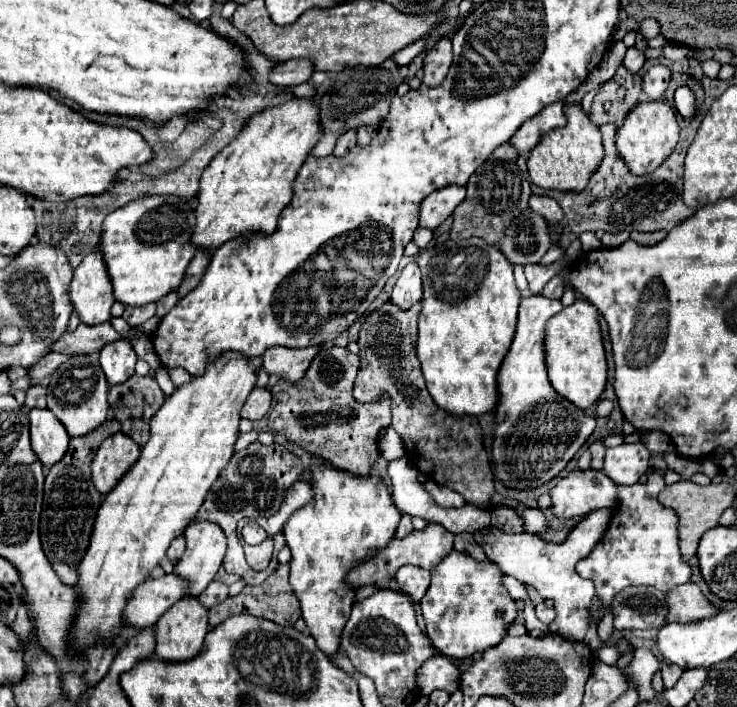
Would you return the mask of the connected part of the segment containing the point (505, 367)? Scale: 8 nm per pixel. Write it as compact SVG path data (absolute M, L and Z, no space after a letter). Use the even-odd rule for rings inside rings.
M541 294L523 298L521 306L519 306L519 322L517 322L517 332L515 332L513 344L499 368L499 376L497 376L499 400L497 400L497 408L495 408L495 432L493 432L491 456L495 462L497 480L513 490L533 490L533 488L543 486L551 478L555 478L595 430L595 418L585 414L577 406L573 406L569 400L561 398L547 380L545 352L543 352L543 330L545 330L545 322L561 310L563 310L563 304L559 300L549 300Z

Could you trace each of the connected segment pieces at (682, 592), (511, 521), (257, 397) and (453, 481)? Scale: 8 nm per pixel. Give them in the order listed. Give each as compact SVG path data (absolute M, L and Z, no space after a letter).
M687 582L665 592L665 602L669 606L669 618L665 622L695 622L701 618L711 618L717 608L701 594L699 586Z
M499 506L491 512L491 524L510 534L525 532L519 514L513 508L505 508L505 506Z
M253 388L253 392L249 394L247 402L241 408L241 418L247 420L261 420L269 414L271 410L271 392L267 388Z
M385 302L381 308L377 308L373 314L367 316L367 320L361 326L359 332L359 358L361 358L361 368L355 380L353 396L357 402L377 402L381 400L383 394L389 394L391 400L391 412L393 412L393 422L391 426L403 436L407 458L415 464L415 468L421 474L427 474L429 480L433 480L439 486L447 486L455 492L459 492L469 504L477 508L487 508L491 504L491 498L495 496L495 484L493 484L493 470L491 470L491 460L489 454L483 446L481 438L481 428L473 416L453 416L441 410L431 394L425 388L423 372L419 366L419 360L415 356L415 344L411 338L417 338L417 316L421 310L421 302L415 304L411 310L401 310L393 302Z

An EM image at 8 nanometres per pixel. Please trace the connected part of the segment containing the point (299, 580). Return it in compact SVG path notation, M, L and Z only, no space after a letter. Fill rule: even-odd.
M329 462L311 464L313 502L295 510L283 526L283 536L291 548L291 586L301 602L303 620L311 636L325 654L339 650L343 626L353 604L353 590L345 584L345 574L365 560L365 556L383 550L395 536L401 512L391 500L385 480L379 474L359 476L337 470Z

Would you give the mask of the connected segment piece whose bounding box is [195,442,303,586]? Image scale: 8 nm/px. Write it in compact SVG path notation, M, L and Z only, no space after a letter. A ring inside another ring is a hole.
M259 442L251 444L247 450L239 450L233 454L233 458L229 460L229 466L225 466L225 470L221 470L217 482L211 486L209 494L205 496L205 502L201 504L201 510L197 512L195 522L215 522L223 528L225 536L227 536L227 554L223 560L223 568L229 574L239 574L247 584L257 586L261 584L269 574L271 568L277 568L277 562L271 562L269 568L265 568L263 572L255 572L253 568L249 568L245 554L243 554L243 546L239 544L235 526L239 522L239 518L257 518L257 516L271 516L279 510L281 506L281 498L283 498L283 488L289 488L303 472L303 466L297 458L293 458L287 450L283 450L283 446L273 444L273 446L263 446Z

